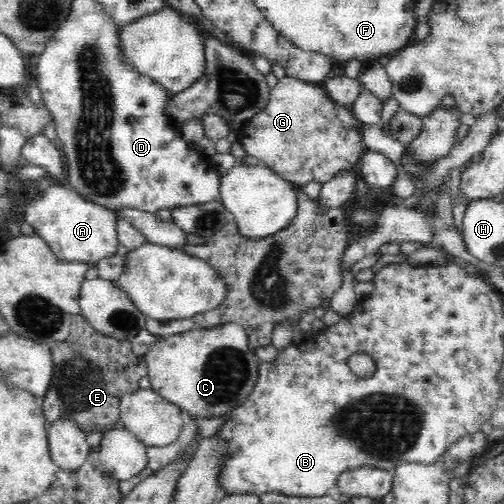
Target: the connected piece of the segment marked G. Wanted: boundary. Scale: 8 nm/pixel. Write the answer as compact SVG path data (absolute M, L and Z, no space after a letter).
M284 77L278 81L276 87L270 91L268 104L265 109L256 113L256 116L250 118L242 132L240 132L240 141L244 144L246 152L250 158L258 158L264 162L264 166L270 166L280 177L290 183L296 182L296 186L305 186L310 180L320 180L327 182L342 171L358 165L360 157L364 153L365 146L362 140L354 138L356 132L353 130L344 130L342 122L337 118L336 103L328 96L326 89L313 83L307 83L303 80L292 77Z

